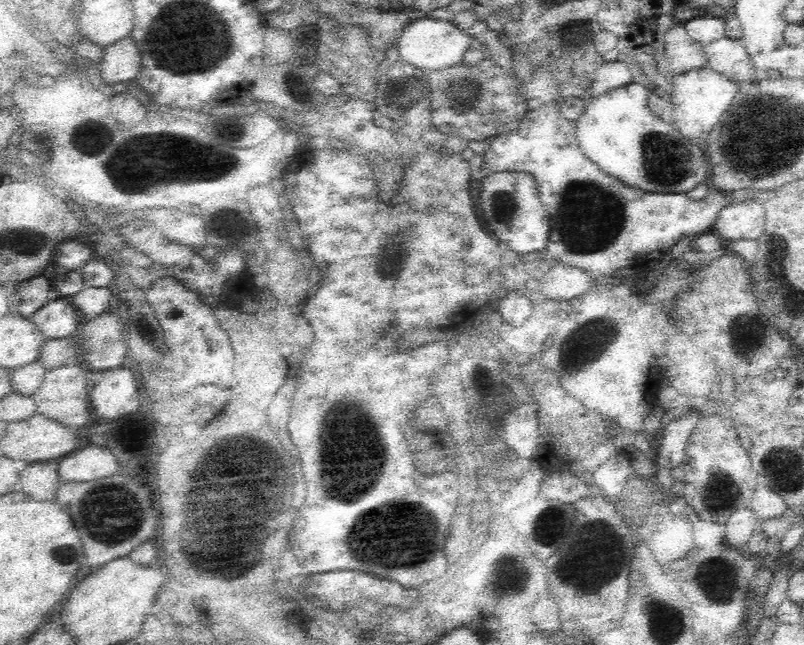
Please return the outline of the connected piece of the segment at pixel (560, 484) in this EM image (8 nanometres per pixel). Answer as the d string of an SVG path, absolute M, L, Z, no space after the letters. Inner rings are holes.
M562 474L562 476L546 476L542 482L540 494L544 498L556 498L564 502L574 502L578 498L588 496L588 486L576 478L574 474Z

